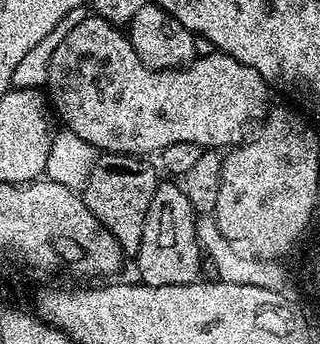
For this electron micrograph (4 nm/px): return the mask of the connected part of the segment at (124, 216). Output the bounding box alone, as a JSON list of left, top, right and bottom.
[81,154,161,254]

